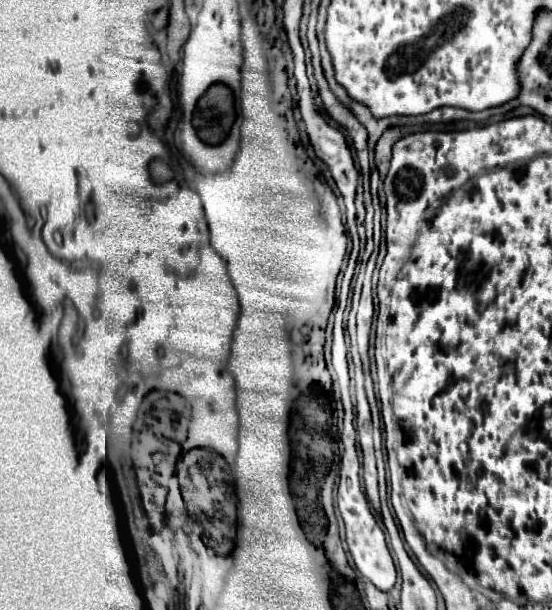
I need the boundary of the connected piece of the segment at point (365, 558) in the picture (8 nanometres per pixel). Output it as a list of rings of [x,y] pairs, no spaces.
[[[340,317],[336,319],[334,325],[334,343],[332,343],[332,365],[338,373],[338,383],[342,389],[342,405],[344,410],[343,429],[341,430],[340,441],[344,446],[344,455],[342,455],[342,465],[340,465],[340,487],[338,487],[338,511],[344,519],[346,525],[346,541],[350,547],[350,553],[354,557],[354,563],[358,571],[374,583],[380,591],[390,591],[396,583],[396,565],[390,555],[390,549],[384,541],[384,533],[378,527],[374,515],[370,513],[368,499],[362,493],[360,479],[360,461],[358,451],[356,451],[356,427],[354,427],[354,405],[350,399],[350,375],[348,375],[348,359],[346,359],[346,341],[344,341],[344,329],[340,323]]]

